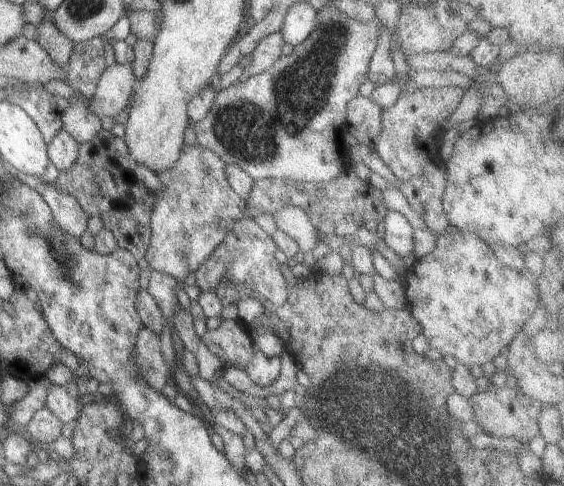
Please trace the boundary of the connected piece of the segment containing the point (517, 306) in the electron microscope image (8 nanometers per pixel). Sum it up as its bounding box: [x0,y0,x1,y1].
[402,225,540,368]

